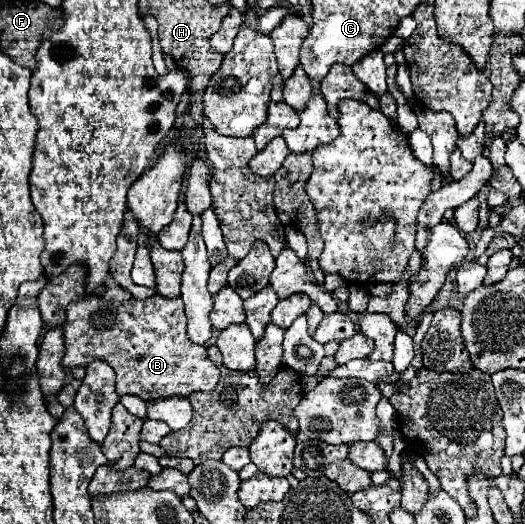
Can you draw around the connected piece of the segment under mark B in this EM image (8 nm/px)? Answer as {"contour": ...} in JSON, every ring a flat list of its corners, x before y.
{"contour":[[158,294,136,300,130,298,122,304,104,302,100,296,86,296,72,304,72,312,68,312,64,322,64,336,66,336,66,354,62,358,62,366,88,366,92,360,108,362,116,372,116,392,120,396,132,394,144,402,154,402,168,396,190,396,194,392,212,392,218,384,220,372,210,362,206,348,190,342,186,334,186,316,184,304,180,298,166,300]]}

